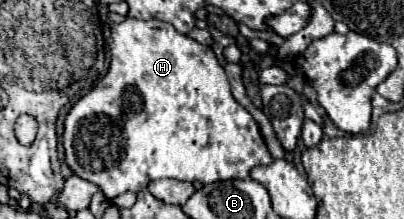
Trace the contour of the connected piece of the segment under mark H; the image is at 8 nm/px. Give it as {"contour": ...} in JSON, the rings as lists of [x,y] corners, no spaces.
{"contour":[[[126,17],[122,23],[112,25],[110,41],[112,61],[108,73],[102,77],[98,87],[72,105],[64,119],[62,133],[66,165],[74,175],[98,185],[106,199],[112,201],[126,191],[138,193],[146,189],[150,181],[166,177],[190,183],[200,181],[204,185],[246,179],[252,167],[268,165],[272,161],[258,123],[230,95],[226,73],[208,45],[178,33],[170,23],[158,19],[140,21],[134,17]]]}

